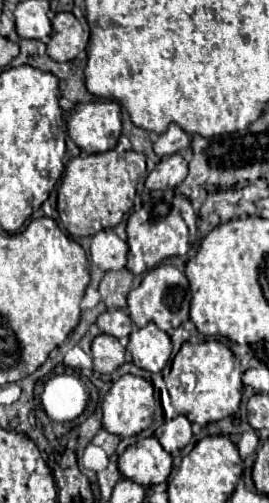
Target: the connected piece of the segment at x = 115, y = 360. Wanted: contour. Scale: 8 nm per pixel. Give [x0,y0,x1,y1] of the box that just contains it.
[91,333,125,373]

